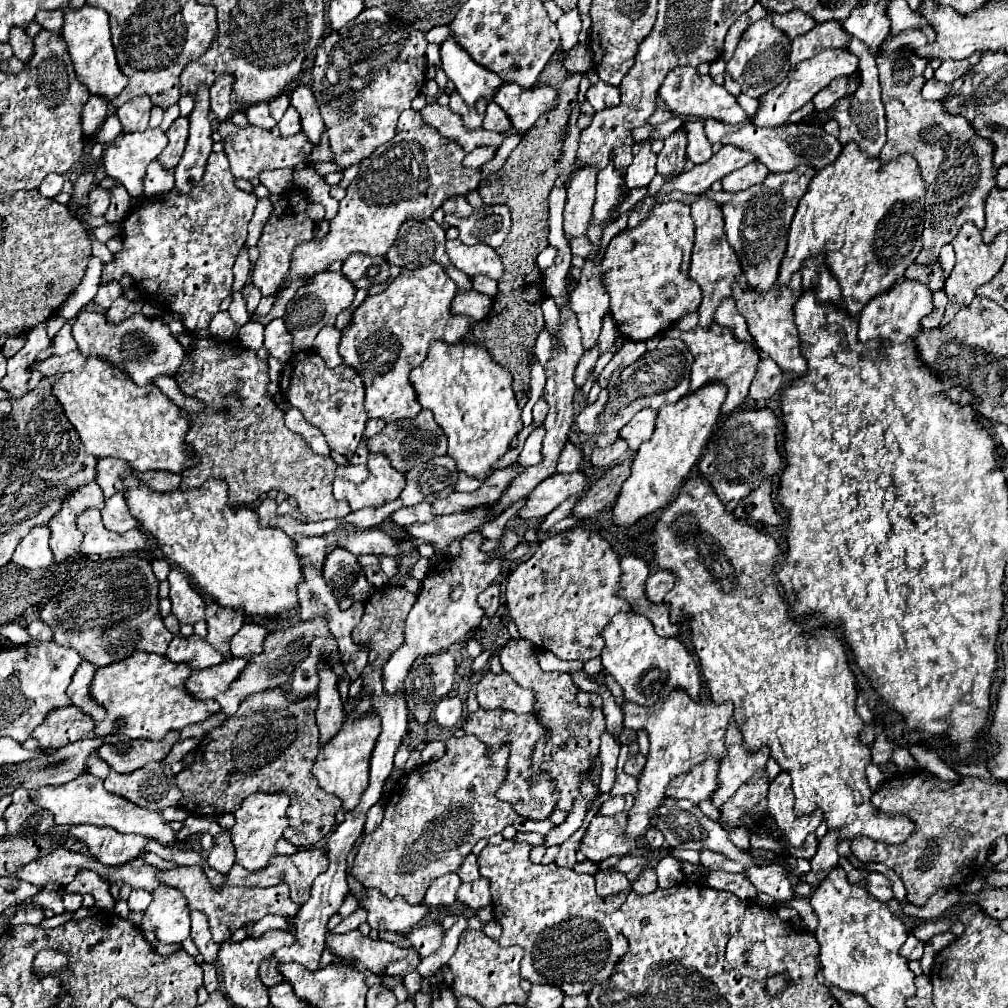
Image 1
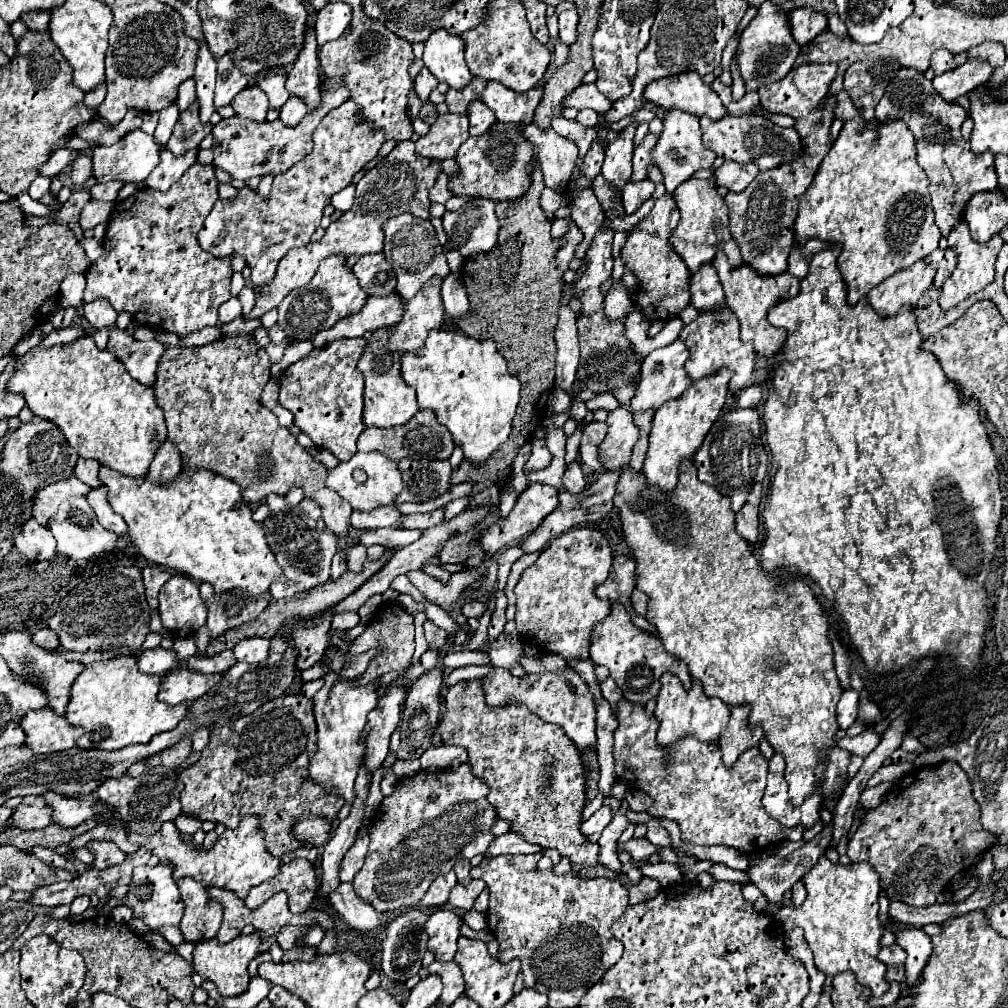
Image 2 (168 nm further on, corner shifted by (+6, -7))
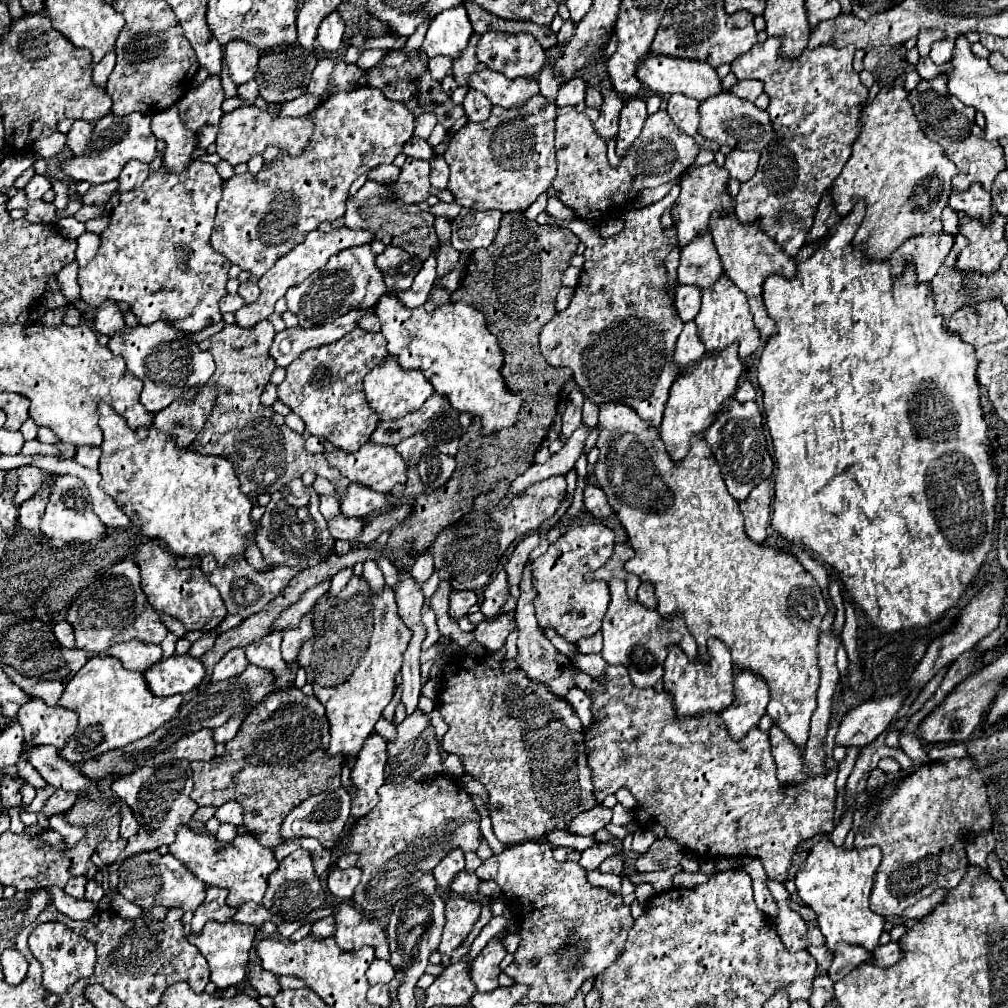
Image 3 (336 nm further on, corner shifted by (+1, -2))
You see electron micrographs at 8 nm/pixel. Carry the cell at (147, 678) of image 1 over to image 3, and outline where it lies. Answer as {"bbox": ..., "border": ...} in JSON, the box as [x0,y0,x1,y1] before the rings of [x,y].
{"bbox":[59,657,183,763],"border":[[[91,657],[85,667],[69,681],[59,699],[61,707],[67,707],[79,715],[79,725],[65,743],[65,747],[59,751],[59,755],[69,763],[79,763],[105,751],[121,749],[141,737],[147,737],[149,733],[177,717],[181,701],[183,695],[153,695],[145,683],[143,673],[125,669],[115,657]]]}

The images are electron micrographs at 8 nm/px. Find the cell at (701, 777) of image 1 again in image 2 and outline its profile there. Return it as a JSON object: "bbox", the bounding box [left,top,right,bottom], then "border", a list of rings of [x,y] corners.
{"bbox":[614,700,804,854],"border":[[[620,700],[618,710],[614,714],[620,724],[614,734],[616,778],[630,784],[630,788],[638,788],[638,790],[644,790],[646,794],[650,794],[654,798],[654,806],[650,808],[650,814],[656,818],[668,818],[668,820],[678,822],[678,826],[682,830],[682,840],[686,840],[690,844],[698,844],[698,846],[716,846],[716,844],[732,846],[744,854],[764,852],[766,848],[774,846],[780,840],[792,840],[792,842],[802,840],[804,826],[786,828],[780,822],[776,822],[774,818],[770,818],[760,804],[762,794],[766,790],[768,761],[764,760],[764,756],[760,754],[758,748],[751,748],[748,752],[744,752],[742,758],[736,762],[736,766],[726,770],[722,764],[722,758],[720,758],[718,746],[704,744],[696,738],[684,738],[672,750],[668,762],[662,762],[664,754],[656,742],[658,722],[654,720],[654,716],[646,716],[644,706],[638,706],[638,704],[632,704],[626,700]]]}

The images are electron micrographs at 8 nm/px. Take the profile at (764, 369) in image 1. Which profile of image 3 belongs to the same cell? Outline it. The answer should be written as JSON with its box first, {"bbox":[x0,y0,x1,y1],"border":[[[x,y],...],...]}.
{"bbox":[733,381,755,401],"border":[[[747,381],[747,383],[743,383],[743,385],[739,385],[737,387],[737,391],[735,391],[735,395],[733,395],[737,401],[753,401],[755,399],[755,389],[753,389],[753,385]]]}

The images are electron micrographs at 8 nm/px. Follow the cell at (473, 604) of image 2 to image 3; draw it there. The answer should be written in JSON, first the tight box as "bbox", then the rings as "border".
{"bbox":[449,591,477,619],"border":[[[453,591],[449,595],[449,617],[461,619],[463,615],[467,615],[469,607],[475,603],[477,603],[475,591]]]}

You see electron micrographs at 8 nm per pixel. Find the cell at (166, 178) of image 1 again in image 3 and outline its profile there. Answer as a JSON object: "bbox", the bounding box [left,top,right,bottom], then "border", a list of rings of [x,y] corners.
{"bbox":[151,105,197,175],"border":[[[173,105],[161,113],[155,113],[151,119],[151,131],[167,143],[163,167],[177,175],[183,173],[191,163],[193,149],[197,147],[197,135],[183,125],[177,107]]]}

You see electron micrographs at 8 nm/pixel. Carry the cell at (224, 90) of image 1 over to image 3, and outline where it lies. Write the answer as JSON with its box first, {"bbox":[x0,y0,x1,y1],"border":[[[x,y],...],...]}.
{"bbox":[227,41,261,85],"border":[[[229,41],[227,43],[227,63],[231,71],[231,79],[235,85],[247,83],[257,73],[257,61],[261,53],[255,45],[249,45],[247,41]]]}

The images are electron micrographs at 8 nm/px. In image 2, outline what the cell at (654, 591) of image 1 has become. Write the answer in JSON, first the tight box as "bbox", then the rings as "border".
{"bbox":[632,588,648,616],"border":[[[638,588],[632,592],[632,604],[634,604],[634,610],[640,614],[640,616],[646,616],[646,608],[648,608],[648,596],[644,592],[640,592]]]}

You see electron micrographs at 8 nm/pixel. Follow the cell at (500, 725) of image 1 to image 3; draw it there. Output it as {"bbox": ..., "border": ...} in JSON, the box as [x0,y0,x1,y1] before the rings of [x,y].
{"bbox":[437,653,597,845],"border":[[[467,653],[451,655],[441,675],[437,703],[441,717],[449,725],[449,731],[441,739],[441,747],[445,753],[457,755],[465,771],[483,783],[489,795],[493,831],[501,843],[517,845],[541,839],[551,829],[567,829],[573,818],[597,805],[585,755],[583,725],[577,713],[567,701],[561,701],[561,697],[553,697],[549,689],[529,681],[521,669],[505,673]]]}

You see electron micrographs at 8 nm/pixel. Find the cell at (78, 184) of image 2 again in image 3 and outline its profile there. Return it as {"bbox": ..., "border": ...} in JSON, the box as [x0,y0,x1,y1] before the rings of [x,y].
{"bbox":[67,121,91,155],"border":[[[75,121],[67,133],[67,147],[73,155],[83,155],[91,139],[91,123],[89,121]]]}

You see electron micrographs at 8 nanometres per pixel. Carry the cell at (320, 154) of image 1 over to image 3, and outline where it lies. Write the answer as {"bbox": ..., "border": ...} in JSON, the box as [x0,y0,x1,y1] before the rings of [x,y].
{"bbox":[211,87,415,279],"border":[[[361,87],[329,95],[319,109],[313,111],[313,123],[313,137],[309,139],[309,145],[305,145],[305,153],[301,153],[301,157],[287,159],[285,153],[279,153],[275,161],[271,165],[263,165],[259,173],[247,171],[243,175],[233,175],[223,183],[223,197],[217,205],[211,245],[231,263],[249,271],[257,279],[263,277],[279,257],[299,245],[309,231],[317,229],[323,221],[333,223],[337,217],[341,217],[345,213],[351,183],[377,165],[393,163],[415,131],[415,115],[405,107],[405,103],[387,99],[381,89],[375,87]]]}

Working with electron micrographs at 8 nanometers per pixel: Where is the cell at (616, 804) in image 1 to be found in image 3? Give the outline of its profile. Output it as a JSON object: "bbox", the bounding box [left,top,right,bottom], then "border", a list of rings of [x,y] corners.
{"bbox":[569,805,611,837],"border":[[[597,805],[597,807],[581,813],[581,817],[577,817],[577,821],[573,821],[573,827],[569,827],[569,833],[593,837],[609,821],[611,821],[611,809],[607,809],[603,805]]]}

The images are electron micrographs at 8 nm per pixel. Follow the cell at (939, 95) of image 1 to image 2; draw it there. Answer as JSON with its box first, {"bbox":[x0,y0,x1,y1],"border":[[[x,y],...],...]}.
{"bbox":[932,60,992,102],"border":[[[972,60],[966,62],[954,70],[948,70],[940,76],[936,76],[932,80],[932,86],[936,92],[942,94],[942,98],[946,102],[954,102],[956,98],[968,94],[970,90],[974,90],[978,84],[986,82],[988,76],[992,74],[992,66],[988,66],[986,62],[980,60]]]}

